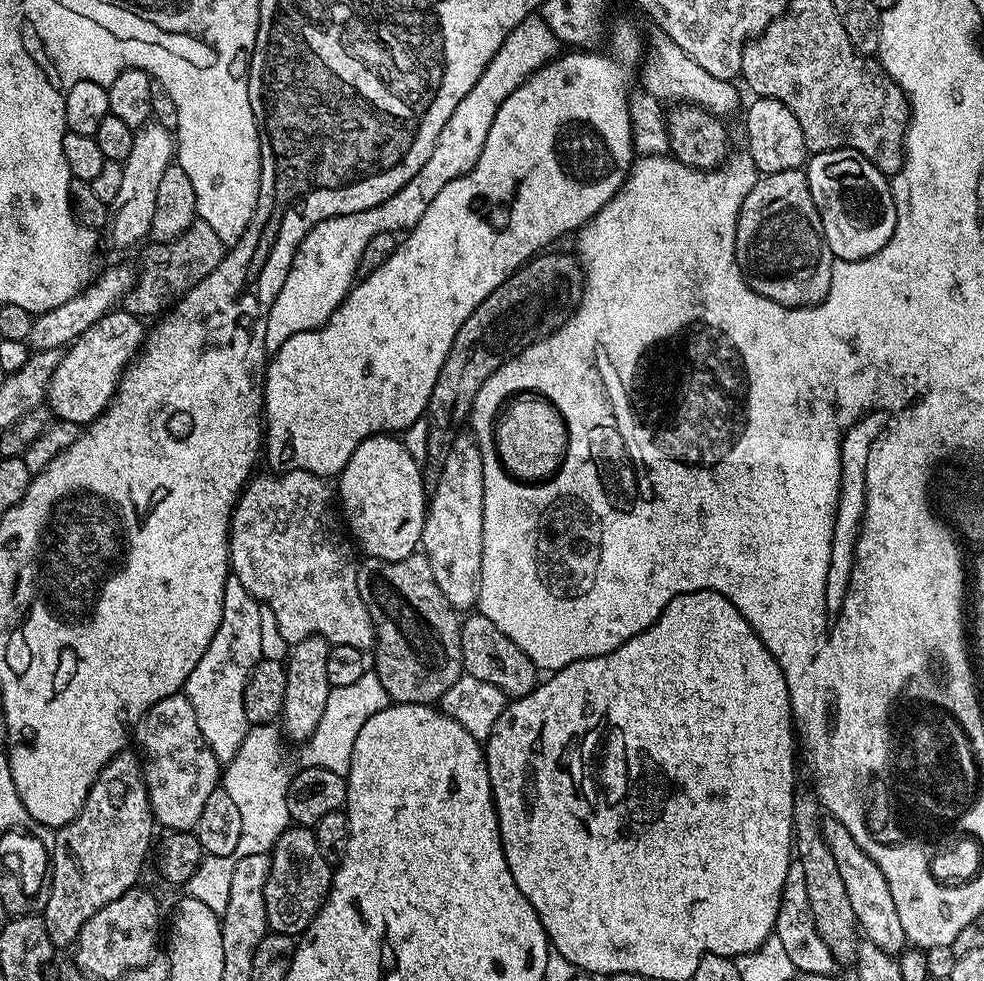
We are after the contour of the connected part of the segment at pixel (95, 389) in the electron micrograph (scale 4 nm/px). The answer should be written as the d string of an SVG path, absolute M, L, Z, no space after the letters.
M123 310L107 312L90 330L82 330L78 338L63 349L58 366L48 383L46 403L55 419L87 426L97 420L116 395L124 369L136 358L144 344L146 324L141 317Z

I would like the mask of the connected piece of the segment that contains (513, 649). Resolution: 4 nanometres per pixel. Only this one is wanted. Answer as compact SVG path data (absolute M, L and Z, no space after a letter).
M479 614L465 615L460 633L462 634L462 662L467 675L482 678L482 682L491 682L508 698L525 696L533 692L538 683L536 664L513 640L506 638L506 634L502 634L502 630L498 630L498 626L490 622L490 618Z

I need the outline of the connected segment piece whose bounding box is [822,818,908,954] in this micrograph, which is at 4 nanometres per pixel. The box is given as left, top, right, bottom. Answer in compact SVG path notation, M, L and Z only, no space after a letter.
M831 818L825 819L822 827L826 846L830 846L830 854L834 854L834 862L838 862L838 870L842 873L850 906L854 906L859 931L869 943L878 946L878 950L893 954L903 952L908 939L906 930L902 930L902 921L898 919L898 909L894 906L886 874L882 874L878 862L874 862L874 858L870 858L870 854L866 854L866 850L855 841L856 832L851 827Z

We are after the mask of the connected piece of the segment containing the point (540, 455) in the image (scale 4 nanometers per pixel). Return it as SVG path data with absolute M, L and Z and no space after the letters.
M520 394L505 403L494 425L494 447L504 471L521 482L551 477L568 453L568 427L552 401L539 394Z

